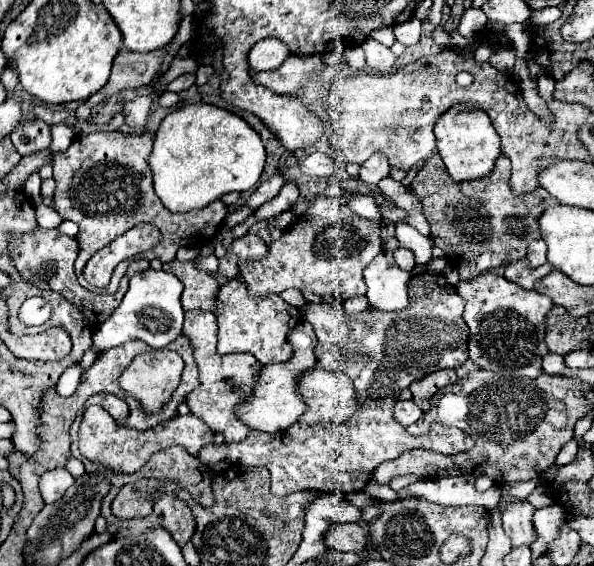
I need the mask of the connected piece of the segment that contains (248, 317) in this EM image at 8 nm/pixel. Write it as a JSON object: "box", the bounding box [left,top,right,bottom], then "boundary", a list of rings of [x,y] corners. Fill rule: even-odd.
{"box":[214,280,302,364],"boundary":[[[226,280],[220,284],[220,292],[216,296],[214,314],[218,318],[218,352],[250,352],[258,358],[260,364],[272,362],[288,362],[292,358],[292,346],[288,342],[288,332],[302,320],[298,308],[286,304],[280,296],[272,298],[250,298],[246,286],[242,282]]]}

